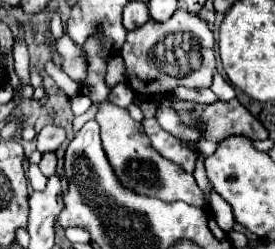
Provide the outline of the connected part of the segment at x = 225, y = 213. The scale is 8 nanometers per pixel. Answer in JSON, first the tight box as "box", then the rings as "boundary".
{"box":[211,191,235,233],"boundary":[[[215,191],[211,193],[211,205],[213,205],[213,217],[217,221],[217,225],[225,231],[225,233],[231,233],[233,231],[233,225],[235,225],[235,219],[233,219],[233,213],[231,213],[231,207],[229,203],[225,203]]]}

